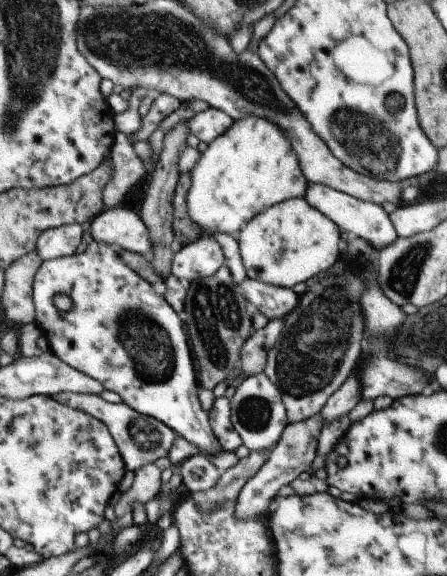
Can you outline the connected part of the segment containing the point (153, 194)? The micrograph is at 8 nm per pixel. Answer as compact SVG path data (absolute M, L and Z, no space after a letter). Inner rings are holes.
M183 122L179 124L177 128L173 128L169 134L165 135L163 140L163 148L159 154L159 159L156 162L155 167L155 178L151 180L149 188L147 188L147 194L143 198L143 204L138 211L143 219L143 222L149 228L149 234L151 234L151 240L153 240L153 253L152 258L150 258L155 272L167 280L169 276L173 275L173 261L175 256L177 256L178 249L175 240L174 233L174 206L173 198L175 196L176 188L178 185L178 180L181 178L181 168L179 168L179 156L187 146L187 134L191 134L191 128L189 128L189 122ZM169 274L168 276L166 276Z

